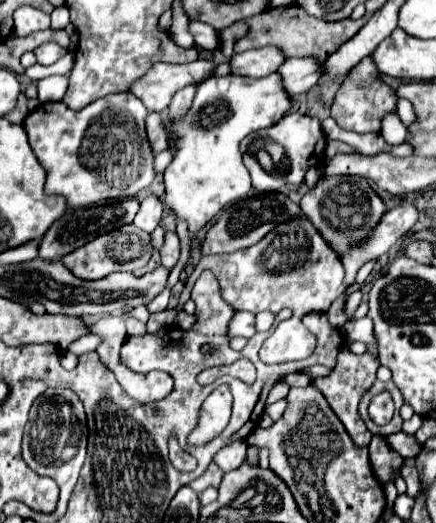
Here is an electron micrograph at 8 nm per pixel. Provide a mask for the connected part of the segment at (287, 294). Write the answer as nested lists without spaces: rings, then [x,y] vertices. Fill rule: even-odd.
[[[304,217],[280,223],[280,227],[274,227],[264,239],[260,239],[256,245],[248,249],[202,257],[186,281],[176,311],[180,311],[182,305],[190,299],[190,291],[196,279],[206,269],[210,269],[216,275],[222,299],[234,311],[250,311],[254,315],[260,311],[270,311],[276,315],[286,307],[292,309],[298,317],[306,313],[326,313],[334,299],[338,299],[346,291],[342,283],[344,267],[340,257],[328,247],[322,235]],[[290,255],[302,255],[302,267],[298,267],[298,263],[292,265]]]

